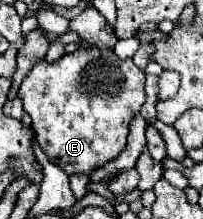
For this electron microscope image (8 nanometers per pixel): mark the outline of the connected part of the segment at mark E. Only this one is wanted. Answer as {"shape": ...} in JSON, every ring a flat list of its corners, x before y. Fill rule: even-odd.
{"shape":[[77,49,55,63,39,59,17,97,31,115,35,139,49,161,67,175,91,175,125,151,129,123,145,103,145,73,133,59,119,59,113,49]]}

